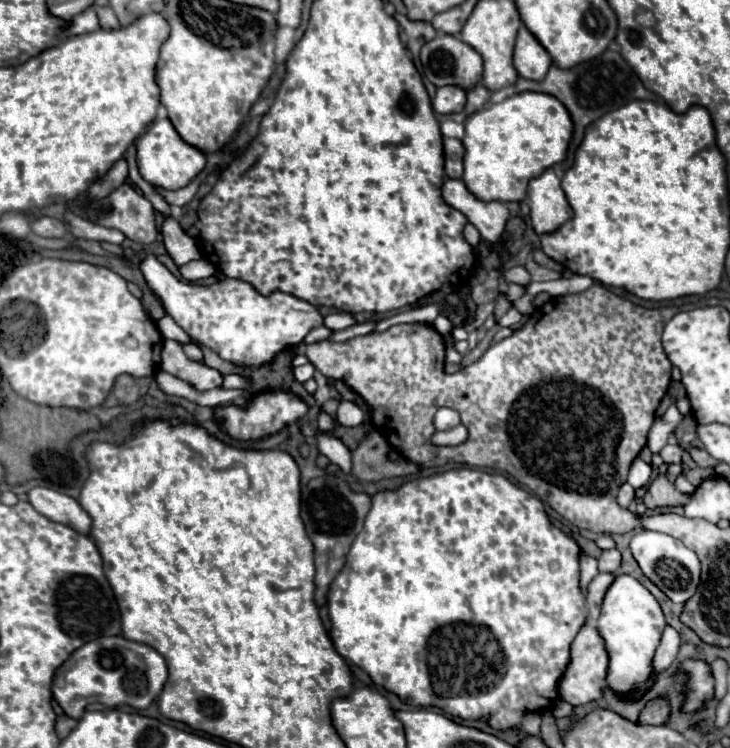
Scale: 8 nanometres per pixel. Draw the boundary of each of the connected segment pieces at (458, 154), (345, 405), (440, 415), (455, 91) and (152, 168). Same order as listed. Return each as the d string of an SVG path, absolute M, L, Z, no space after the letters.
M444 140L444 154L446 154L446 176L448 178L460 178L462 176L462 158L464 158L464 146L460 140Z
M342 400L338 406L338 422L342 426L358 426L364 422L364 412L354 402Z
M438 408L438 412L434 414L436 430L452 430L458 424L460 424L460 416L452 408Z
M442 86L436 92L436 98L432 100L432 106L438 114L452 114L462 112L466 104L466 90L460 86Z
M168 118L154 120L146 128L146 132L138 138L136 146L138 146L140 174L144 176L144 180L148 180L150 184L154 184L158 188L178 190L178 188L186 186L206 166L206 154L200 148L186 144Z

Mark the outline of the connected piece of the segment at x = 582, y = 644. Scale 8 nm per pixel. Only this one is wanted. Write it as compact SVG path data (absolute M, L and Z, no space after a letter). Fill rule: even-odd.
M584 624L570 644L570 664L566 666L566 672L562 672L562 680L558 680L558 698L570 700L572 706L594 702L602 696L602 690L606 688L606 670L608 654L604 648L604 640L594 626Z

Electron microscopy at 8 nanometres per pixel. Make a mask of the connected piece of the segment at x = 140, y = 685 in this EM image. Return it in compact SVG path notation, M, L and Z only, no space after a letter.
M102 636L72 652L72 656L56 670L52 694L68 716L80 720L86 704L92 702L100 702L108 708L128 704L136 710L144 710L158 698L166 678L166 662L154 648L122 636Z

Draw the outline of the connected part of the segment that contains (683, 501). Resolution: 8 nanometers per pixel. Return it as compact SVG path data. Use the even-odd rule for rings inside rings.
M660 474L648 488L648 494L644 496L644 504L648 510L654 510L654 508L664 508L664 506L686 506L688 504L688 496L680 494L674 484L664 476Z

